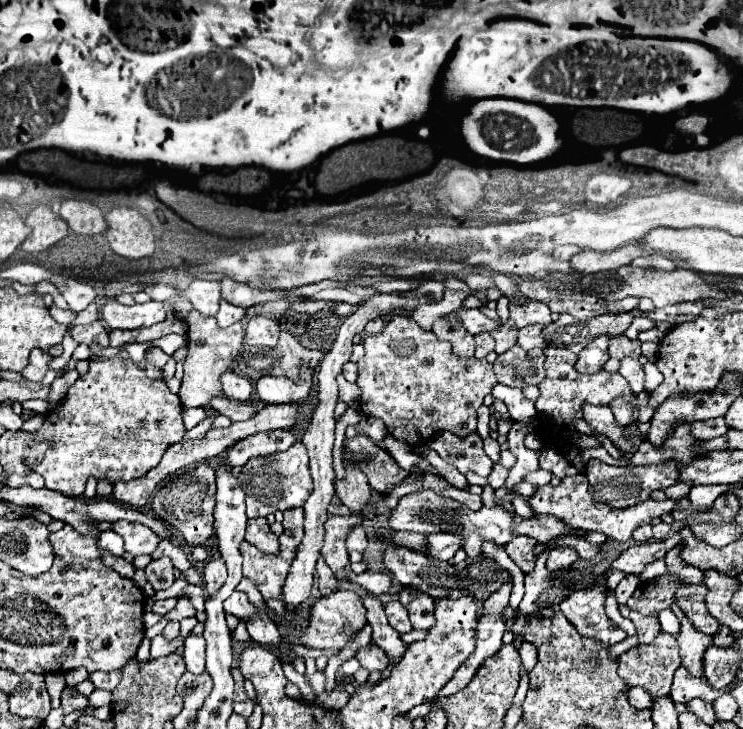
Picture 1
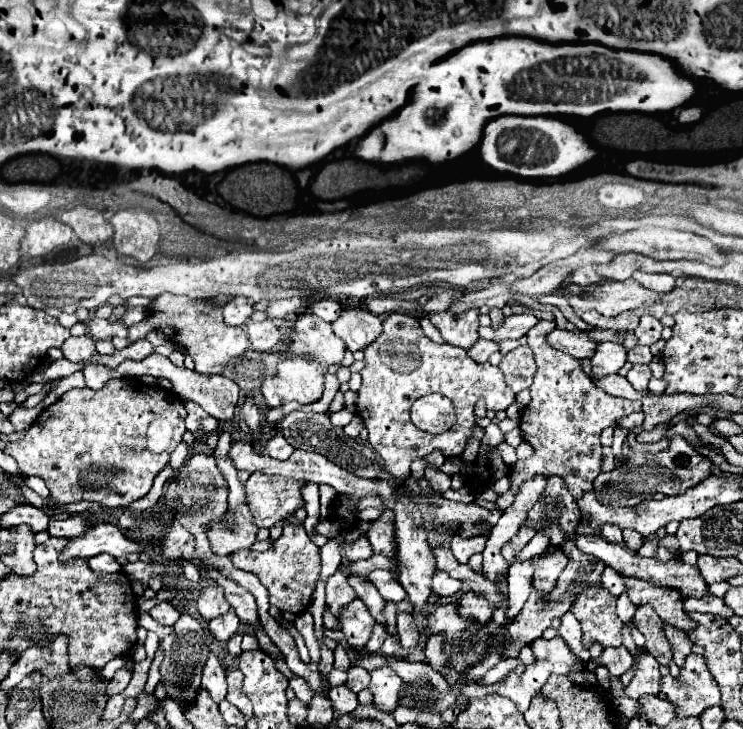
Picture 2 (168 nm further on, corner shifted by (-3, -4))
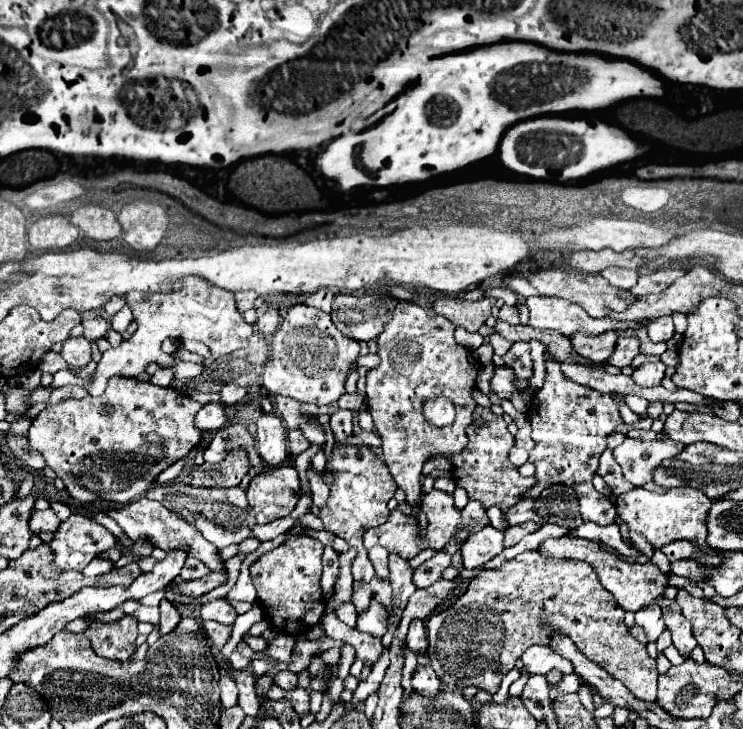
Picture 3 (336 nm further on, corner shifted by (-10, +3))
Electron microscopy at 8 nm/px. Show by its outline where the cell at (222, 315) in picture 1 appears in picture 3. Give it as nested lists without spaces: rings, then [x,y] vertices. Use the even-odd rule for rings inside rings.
[[[242,291],[242,293],[236,293],[236,307],[240,313],[248,311],[254,307],[254,301],[258,299],[258,295],[254,291]]]

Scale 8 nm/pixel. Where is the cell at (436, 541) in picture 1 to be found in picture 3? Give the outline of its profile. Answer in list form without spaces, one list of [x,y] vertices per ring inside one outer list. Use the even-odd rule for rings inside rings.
[[[492,525],[484,527],[476,535],[472,535],[464,545],[462,545],[462,561],[466,569],[476,569],[482,567],[486,561],[490,561],[494,555],[498,555],[504,545],[502,545],[502,533],[496,531]]]

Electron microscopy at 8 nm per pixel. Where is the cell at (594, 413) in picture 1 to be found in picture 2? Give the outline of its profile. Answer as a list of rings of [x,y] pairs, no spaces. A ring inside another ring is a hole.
[[[634,412],[631,413],[627,416],[621,417],[618,421],[617,421],[617,425],[619,425],[620,427],[624,427],[627,429],[632,429],[635,426],[640,426],[643,423],[643,412]]]

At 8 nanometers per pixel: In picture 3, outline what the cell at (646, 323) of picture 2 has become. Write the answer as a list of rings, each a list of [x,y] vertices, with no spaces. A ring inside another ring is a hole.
[[[658,317],[656,321],[652,321],[652,323],[648,325],[648,337],[650,337],[650,341],[654,341],[654,343],[670,341],[672,335],[674,335],[672,317]]]

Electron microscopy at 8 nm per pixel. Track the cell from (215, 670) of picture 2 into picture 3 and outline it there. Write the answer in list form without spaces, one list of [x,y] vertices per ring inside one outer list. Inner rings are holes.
[[[222,675],[220,677],[220,699],[222,699],[222,707],[228,709],[228,707],[234,707],[236,701],[238,701],[238,689],[236,689],[236,683],[230,675]]]

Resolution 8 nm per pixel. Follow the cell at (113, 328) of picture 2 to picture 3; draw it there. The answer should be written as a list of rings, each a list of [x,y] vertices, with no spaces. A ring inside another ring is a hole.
[[[96,317],[96,319],[90,319],[90,321],[84,319],[82,321],[82,327],[84,327],[84,337],[88,341],[96,341],[96,339],[100,339],[100,337],[106,335],[108,321],[104,317]]]

